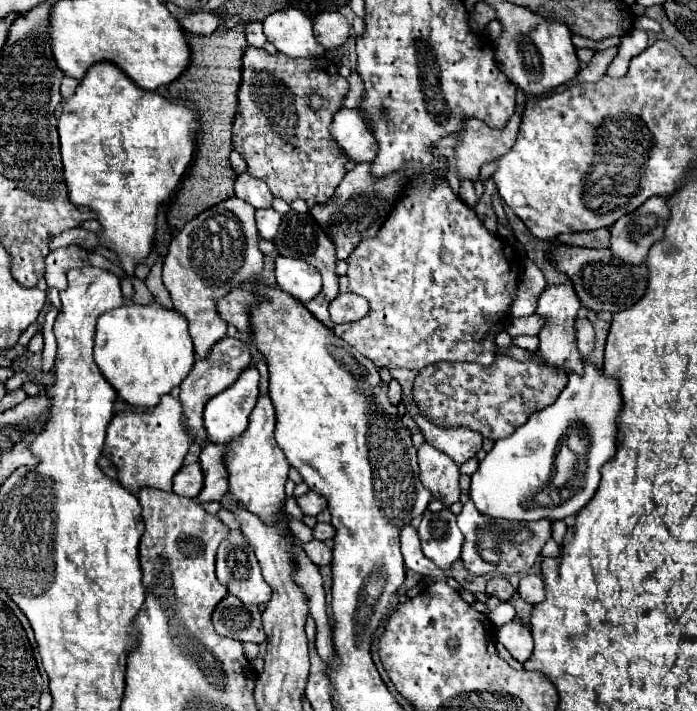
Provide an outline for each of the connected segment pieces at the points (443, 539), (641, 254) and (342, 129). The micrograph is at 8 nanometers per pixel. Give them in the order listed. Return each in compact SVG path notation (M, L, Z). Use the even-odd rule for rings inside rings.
M450 509L438 513L426 511L418 525L418 535L424 555L440 569L448 569L460 557L464 535L460 535L456 515Z
M650 197L642 207L618 219L612 227L610 251L626 263L642 263L648 249L662 241L664 229L670 219L666 197ZM664 223L664 227L662 227Z
M340 109L332 119L330 135L340 147L340 151L348 155L348 161L354 163L374 161L378 143L372 131L368 129L360 109Z

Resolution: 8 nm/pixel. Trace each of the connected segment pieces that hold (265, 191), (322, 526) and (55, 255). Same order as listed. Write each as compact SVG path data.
M242 173L236 177L234 193L238 199L244 199L246 203L250 203L256 209L270 207L270 201L272 201L272 193L270 193L268 185L262 179L256 179L248 173Z
M318 523L314 529L312 529L312 535L314 539L320 539L320 541L326 541L326 539L332 539L336 535L334 527L330 523Z
M76 245L54 249L46 257L46 283L58 291L66 289L66 271L88 265L88 253Z

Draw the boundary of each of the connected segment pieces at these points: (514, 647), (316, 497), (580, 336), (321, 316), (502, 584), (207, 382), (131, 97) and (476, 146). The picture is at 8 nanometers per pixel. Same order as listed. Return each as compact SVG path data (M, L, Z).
M510 621L506 625L502 625L496 633L496 639L510 651L510 655L524 663L530 659L532 651L534 651L534 643L532 643L532 635L530 635L530 629L516 623L516 621Z
M310 489L308 493L304 493L304 495L298 497L298 505L300 505L300 509L302 509L304 515L318 515L320 511L326 509L326 499L320 493L316 493L316 491Z
M588 319L576 321L576 339L578 339L578 349L580 349L582 357L588 359L588 355L594 349L594 327Z
M324 291L320 293L320 295L316 295L316 299L310 299L308 301L308 305L306 305L306 309L312 313L312 315L316 315L316 319L318 321L322 321L326 327L334 327L332 325L332 321L330 321L330 317L328 317L328 299L324 299Z
M494 577L486 585L486 595L494 595L500 601L508 601L514 595L514 587L504 577Z
M226 337L226 339L220 339L214 347L212 347L212 353L208 355L208 359L198 359L190 371L190 375L180 383L180 403L182 403L182 411L184 411L184 425L188 425L190 429L190 435L192 435L192 441L198 443L200 447L204 447L208 443L206 435L204 435L204 423L202 423L202 411L204 411L204 405L208 403L208 399L212 399L214 395L218 395L220 391L228 389L236 379L238 375L248 369L252 363L252 357L250 357L250 351L248 351L248 345L240 339L232 339L232 337Z
M112 63L92 65L76 93L62 103L58 133L70 201L74 205L92 207L98 213L98 221L104 227L98 239L120 257L120 267L126 275L132 275L140 259L148 257L152 249L158 207L174 193L192 161L196 131L198 123L194 111L182 103L172 103L154 91L140 89Z
M514 113L502 131L488 129L486 123L478 119L468 119L466 129L460 131L456 159L458 159L458 177L476 181L480 167L508 153L516 141L520 123L520 113Z

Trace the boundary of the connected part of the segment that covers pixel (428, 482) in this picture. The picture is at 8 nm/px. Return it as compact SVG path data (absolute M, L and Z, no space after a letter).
M426 441L418 449L418 463L420 463L420 481L428 491L432 491L434 499L442 501L444 507L456 503L460 497L458 465L448 455L434 449Z

